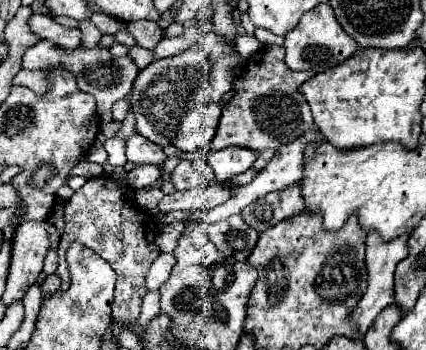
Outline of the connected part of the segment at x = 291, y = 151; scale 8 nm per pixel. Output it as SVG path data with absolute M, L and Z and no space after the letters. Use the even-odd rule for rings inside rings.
M311 129L311 131L307 131L303 137L299 137L297 141L293 141L293 143L289 143L289 145L283 145L283 147L275 153L275 157L271 159L271 163L267 163L267 167L261 169L261 171L255 175L255 179L253 179L251 183L247 183L247 185L243 185L243 187L237 187L237 189L233 191L233 195L231 195L223 205L219 205L219 207L213 209L213 217L215 217L215 219L227 219L227 217L231 217L233 213L241 213L247 205L251 205L253 201L261 199L263 195L273 193L273 191L283 191L283 189L287 189L289 185L295 185L295 183L301 179L303 147L305 147L305 143L309 143L309 141L313 141L313 139L319 139L319 137L321 137L321 133L319 133L317 129Z

